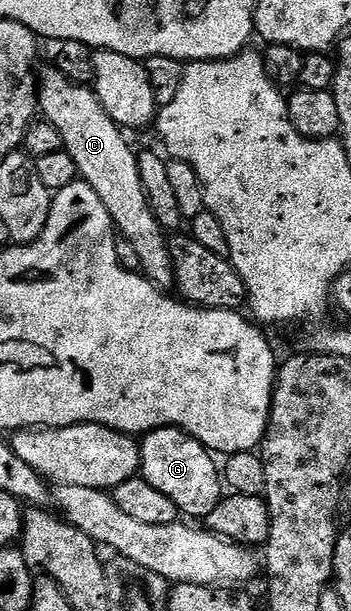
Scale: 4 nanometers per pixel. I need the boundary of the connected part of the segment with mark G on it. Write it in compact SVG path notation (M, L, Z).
M164 426L143 435L140 442L140 474L162 496L170 496L181 515L207 520L222 497L222 470L217 459L185 430Z

